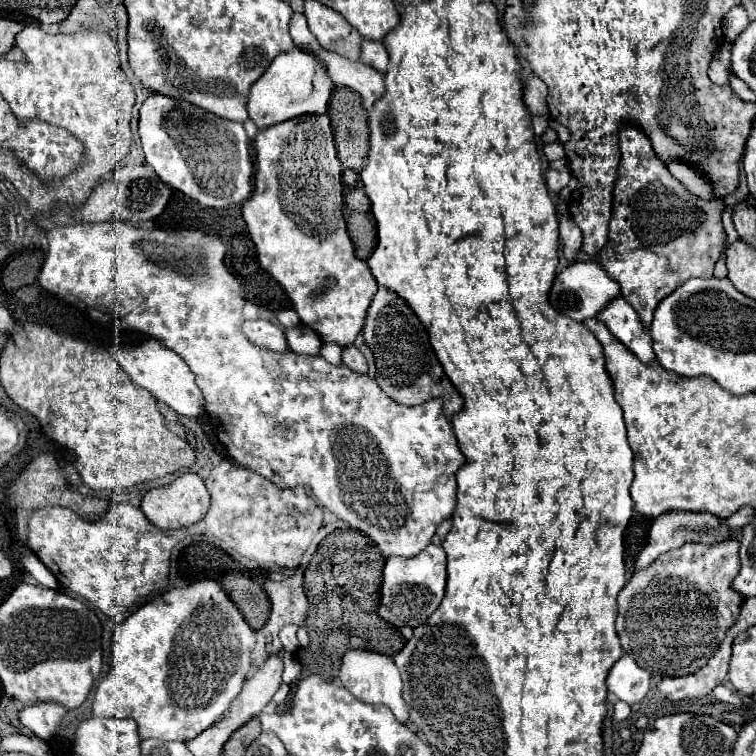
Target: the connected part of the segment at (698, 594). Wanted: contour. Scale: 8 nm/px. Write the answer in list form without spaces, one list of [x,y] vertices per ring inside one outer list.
[[[729,539],[717,545],[701,545],[701,543],[685,543],[683,547],[675,549],[675,551],[667,551],[663,555],[659,555],[649,567],[639,569],[633,573],[631,581],[621,589],[619,597],[617,597],[617,605],[619,605],[619,615],[617,615],[617,633],[621,639],[621,647],[627,655],[633,655],[633,659],[639,663],[639,667],[643,667],[645,671],[649,671],[655,677],[683,677],[689,673],[695,673],[699,667],[703,667],[703,663],[707,663],[707,659],[711,659],[711,655],[715,653],[715,647],[719,647],[719,643],[723,641],[723,635],[727,633],[727,627],[731,627],[731,623],[735,623],[735,615],[739,615],[739,607],[743,603],[743,599],[739,599],[739,595],[735,595],[735,591],[731,591],[731,579],[735,579],[735,575],[739,573],[739,541],[737,539]]]

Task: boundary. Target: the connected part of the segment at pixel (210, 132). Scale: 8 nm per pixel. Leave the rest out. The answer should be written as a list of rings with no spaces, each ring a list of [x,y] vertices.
[[[151,93],[139,117],[139,133],[145,151],[145,161],[155,169],[159,179],[169,187],[199,201],[203,207],[227,207],[245,201],[253,191],[253,163],[249,159],[249,137],[243,123],[221,119],[187,101],[171,99],[161,93]]]

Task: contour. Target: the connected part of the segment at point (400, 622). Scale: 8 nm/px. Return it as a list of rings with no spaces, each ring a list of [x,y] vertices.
[[[427,545],[417,557],[401,559],[389,557],[383,571],[383,587],[381,587],[381,605],[379,615],[393,623],[395,627],[417,627],[425,623],[425,619],[439,607],[445,595],[445,579],[447,579],[447,555],[443,547]]]

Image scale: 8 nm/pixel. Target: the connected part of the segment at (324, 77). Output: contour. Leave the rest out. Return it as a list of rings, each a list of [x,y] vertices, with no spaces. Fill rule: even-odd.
[[[293,47],[291,51],[279,53],[271,67],[251,85],[249,93],[249,119],[259,127],[271,127],[301,115],[323,115],[327,111],[327,103],[333,91],[333,81],[329,79],[327,67],[307,49]]]

